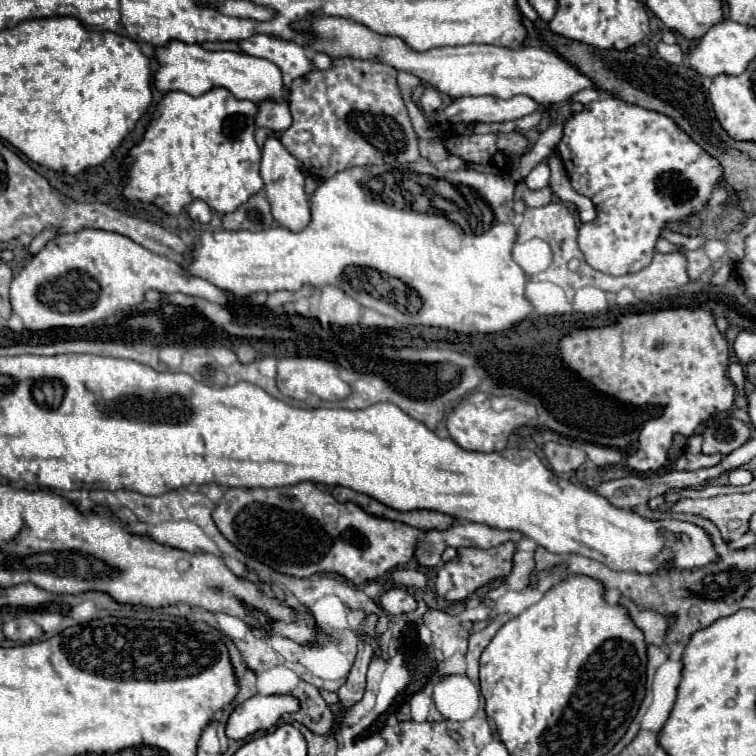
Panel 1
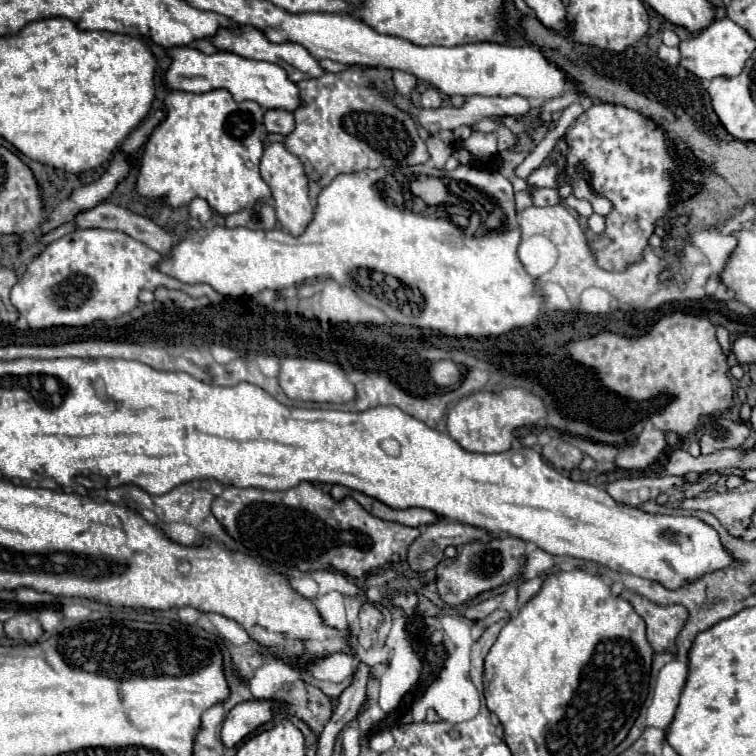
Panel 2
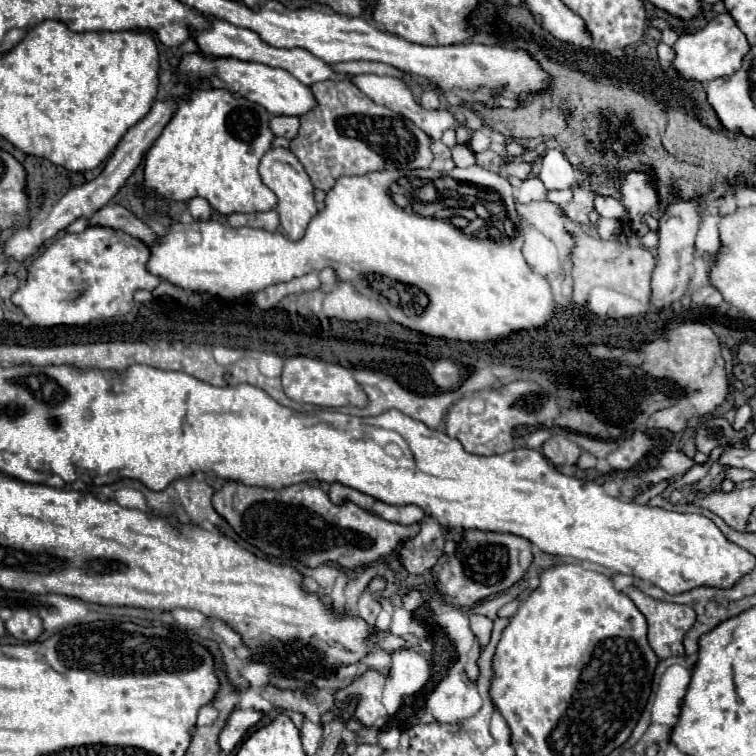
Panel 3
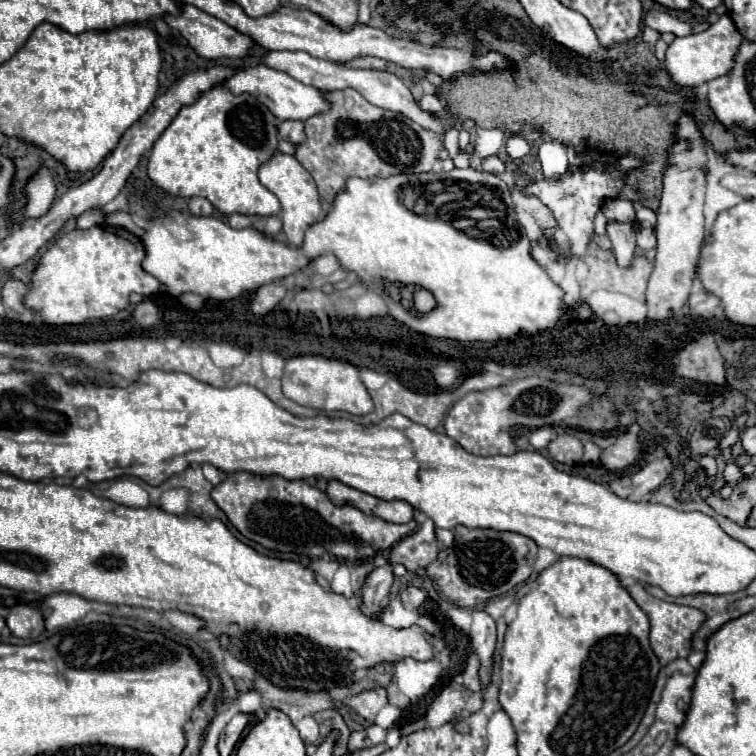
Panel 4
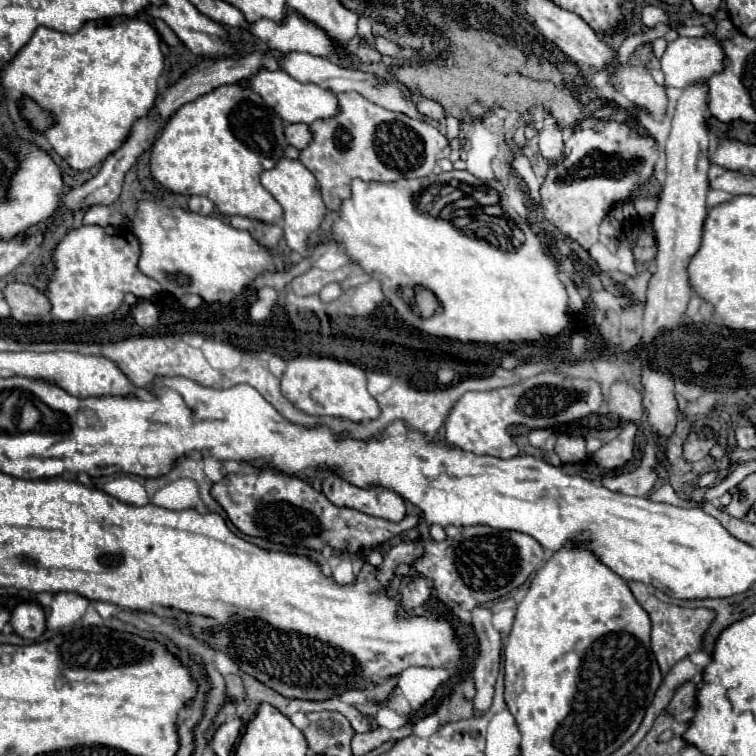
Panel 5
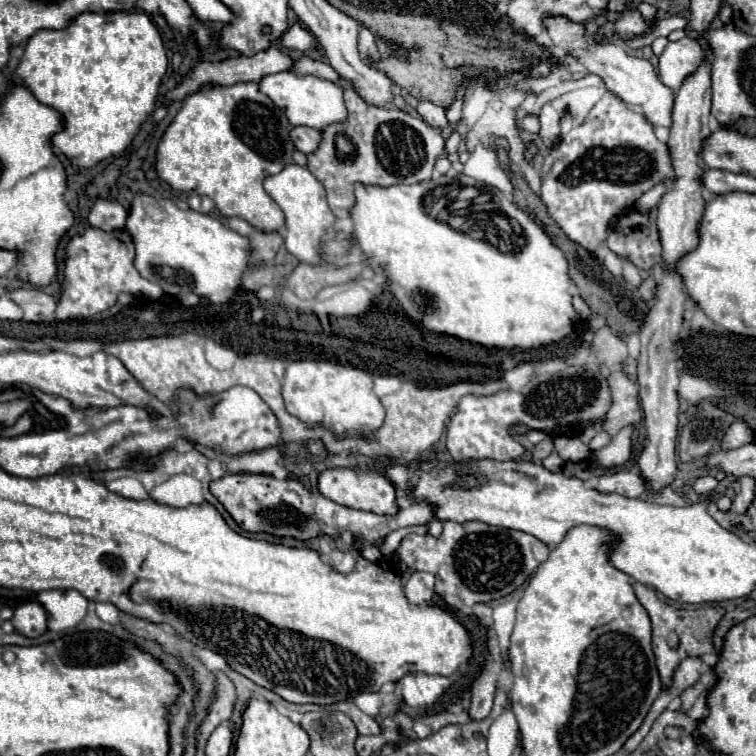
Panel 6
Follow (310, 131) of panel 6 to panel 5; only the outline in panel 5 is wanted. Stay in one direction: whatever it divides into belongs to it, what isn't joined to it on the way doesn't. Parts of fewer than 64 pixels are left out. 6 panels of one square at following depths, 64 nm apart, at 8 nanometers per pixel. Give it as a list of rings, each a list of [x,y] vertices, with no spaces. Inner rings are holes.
[[[288,124],[288,126],[284,128],[284,134],[286,134],[288,144],[296,146],[298,150],[306,148],[306,146],[310,144],[310,138],[312,138],[306,124]]]

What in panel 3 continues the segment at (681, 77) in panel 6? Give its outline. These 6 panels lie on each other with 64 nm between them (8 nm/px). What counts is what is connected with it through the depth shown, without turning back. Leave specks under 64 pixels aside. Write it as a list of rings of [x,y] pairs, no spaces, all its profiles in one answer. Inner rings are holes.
[[[720,14],[714,20],[710,20],[706,24],[704,30],[698,30],[694,34],[684,34],[678,38],[678,42],[674,44],[676,50],[676,58],[674,58],[674,68],[690,80],[698,80],[698,82],[708,82],[720,76],[732,76],[732,72],[736,72],[736,68],[740,68],[744,56],[748,54],[748,40],[744,36],[744,32],[740,32],[740,28],[736,28],[736,22],[732,20],[732,16],[728,14]]]

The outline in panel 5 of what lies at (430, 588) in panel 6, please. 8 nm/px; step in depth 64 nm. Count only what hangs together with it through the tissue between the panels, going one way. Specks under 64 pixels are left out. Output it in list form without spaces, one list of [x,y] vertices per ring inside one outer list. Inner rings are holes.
[[[416,576],[406,588],[402,588],[400,594],[402,594],[402,606],[406,610],[418,608],[418,606],[422,606],[430,598],[430,594],[432,594],[432,582],[428,586],[428,578]]]

